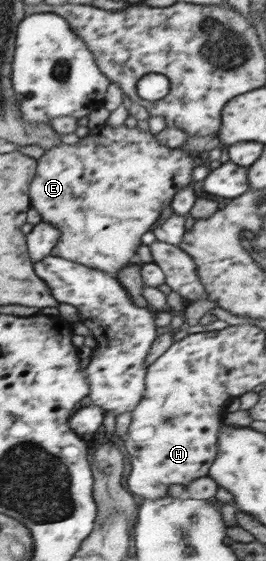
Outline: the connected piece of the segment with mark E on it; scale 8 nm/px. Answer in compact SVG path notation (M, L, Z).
M106 124L90 130L86 136L83 136L76 144L63 144L53 146L50 150L46 150L43 156L37 160L36 176L32 179L29 195L31 198L31 208L38 210L41 216L41 220L49 222L55 227L58 227L61 235L59 243L52 249L51 255L55 257L65 258L66 260L77 262L78 264L87 266L88 268L103 270L108 274L114 276L124 265L130 263L136 263L139 267L143 266L136 251L142 244L140 237L145 232L150 231L150 226L155 221L159 220L162 209L167 205L170 205L177 192L188 185L193 185L193 178L191 172L193 168L199 163L198 156L190 154L179 148L172 149L165 145L160 145L156 141L155 135L148 132L141 131L137 126L133 129L122 126L107 126Z

